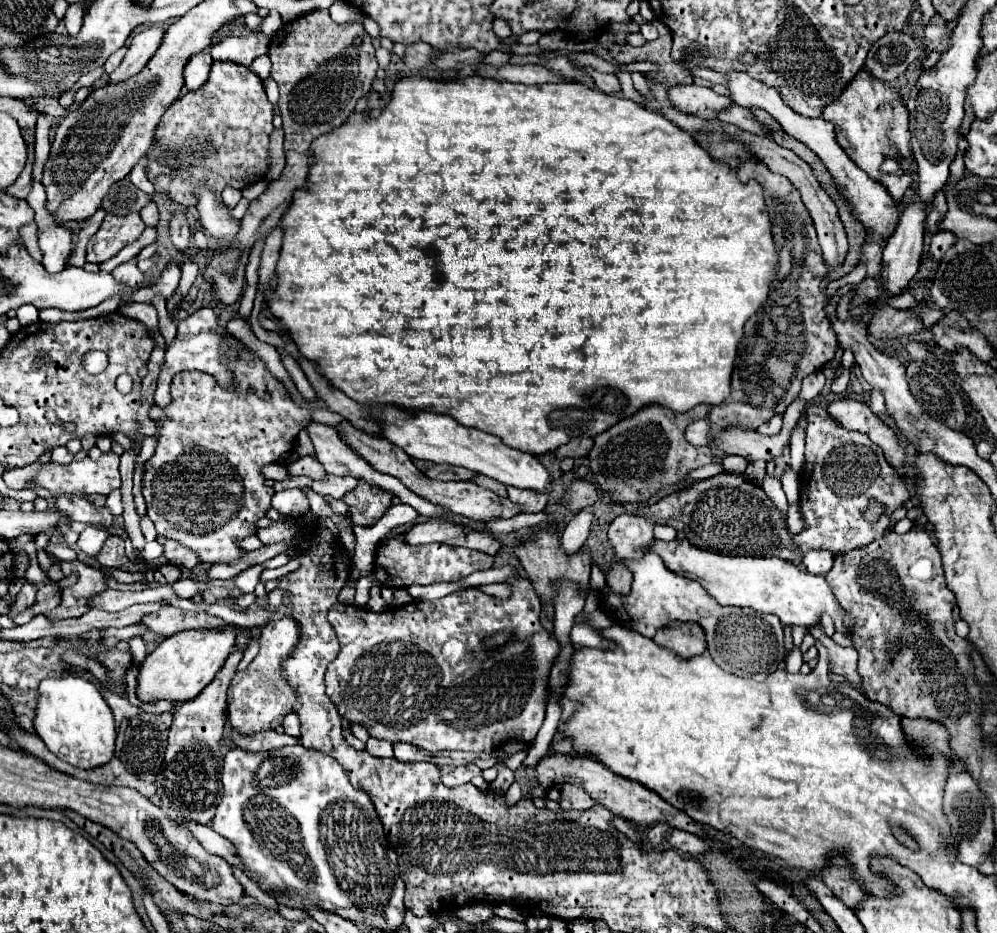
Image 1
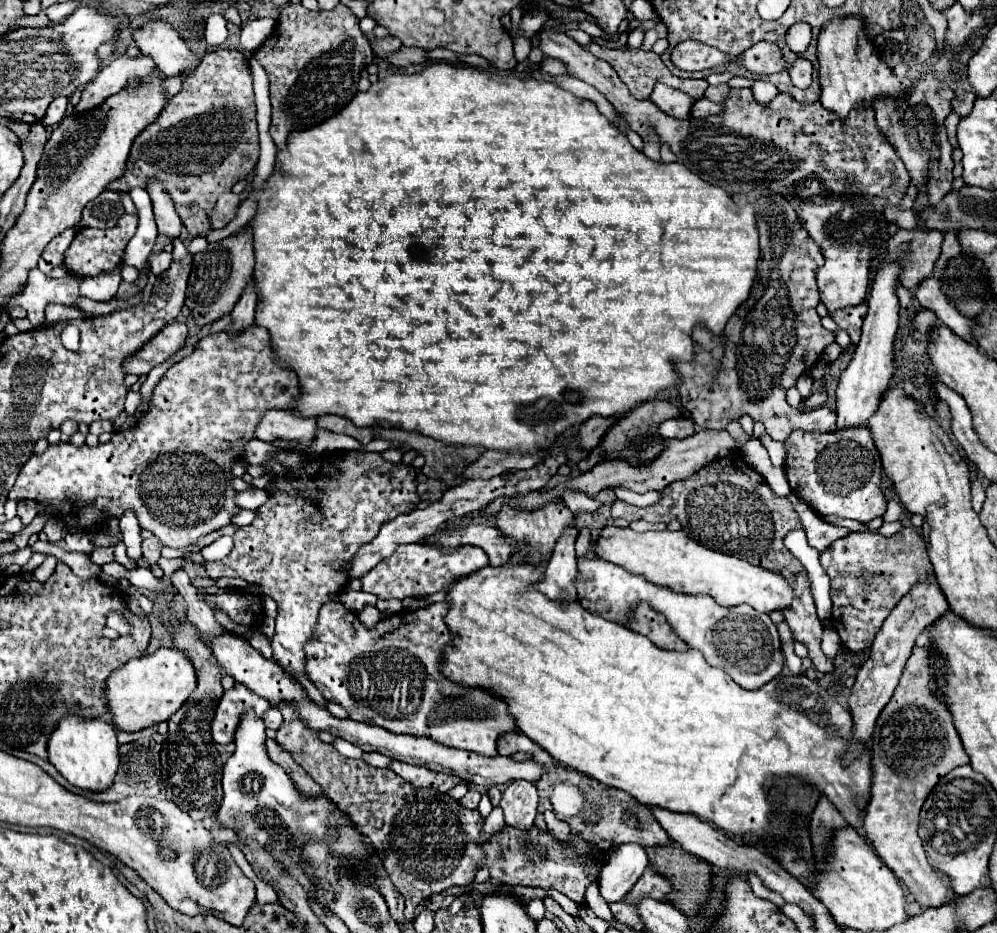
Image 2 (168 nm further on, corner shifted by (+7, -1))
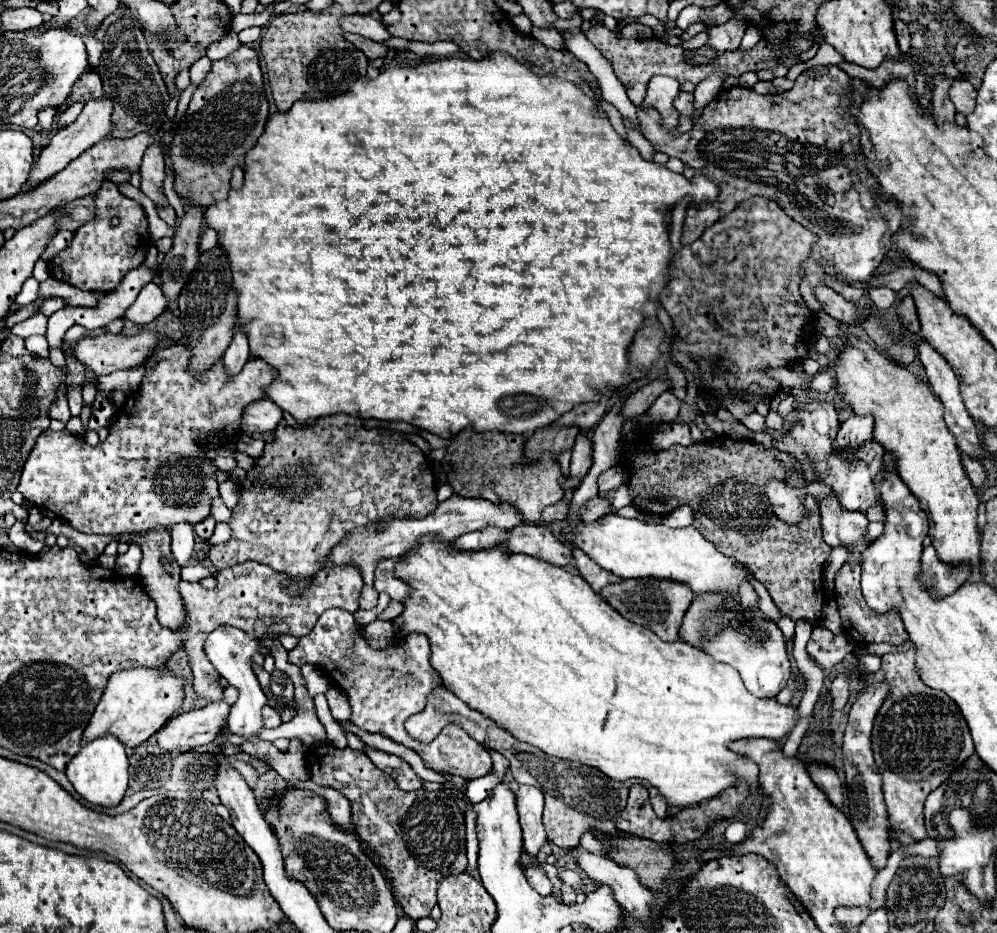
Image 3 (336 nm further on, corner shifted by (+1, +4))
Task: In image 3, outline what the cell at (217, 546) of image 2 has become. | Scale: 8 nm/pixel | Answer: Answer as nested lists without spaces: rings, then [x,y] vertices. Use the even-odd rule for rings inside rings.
[[[216,524],[214,534],[210,536],[208,544],[226,544],[232,538],[232,530],[228,524]]]

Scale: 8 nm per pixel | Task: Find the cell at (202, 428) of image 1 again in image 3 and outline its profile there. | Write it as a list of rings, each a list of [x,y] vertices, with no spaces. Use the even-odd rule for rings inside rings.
[[[172,344],[164,350],[154,352],[154,368],[152,358],[146,362],[146,376],[140,388],[128,396],[124,408],[128,416],[118,418],[112,426],[112,432],[98,446],[90,446],[82,436],[70,434],[66,428],[60,432],[46,430],[38,436],[34,450],[30,452],[18,492],[26,502],[54,512],[58,518],[72,524],[76,530],[84,534],[120,534],[120,532],[142,532],[150,528],[166,528],[170,530],[174,524],[186,522],[196,526],[198,522],[210,516],[212,500],[220,496],[216,472],[218,468],[206,456],[206,448],[200,446],[200,436],[218,436],[220,442],[232,440],[240,436],[240,422],[246,406],[266,396],[266,388],[278,376],[278,370],[266,364],[260,358],[250,358],[242,372],[236,376],[228,376],[224,362],[214,362],[202,374],[190,372],[192,348],[182,344]]]

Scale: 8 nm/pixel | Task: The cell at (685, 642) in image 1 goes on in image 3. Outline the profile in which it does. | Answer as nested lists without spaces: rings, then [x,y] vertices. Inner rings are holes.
[[[624,580],[622,584],[610,586],[602,598],[630,622],[646,626],[664,642],[676,642],[680,640],[678,630],[694,594],[690,594],[690,588],[682,588],[682,584],[670,584],[668,580]]]

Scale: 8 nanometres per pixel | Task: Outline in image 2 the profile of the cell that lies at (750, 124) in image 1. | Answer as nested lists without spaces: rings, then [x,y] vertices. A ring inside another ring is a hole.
[[[706,97],[694,101],[694,105],[692,105],[692,119],[706,119],[706,117],[718,115],[718,113],[722,113],[722,105],[712,103]]]

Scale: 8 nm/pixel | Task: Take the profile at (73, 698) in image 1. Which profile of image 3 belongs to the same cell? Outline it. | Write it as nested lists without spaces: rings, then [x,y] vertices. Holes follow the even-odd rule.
[[[106,734],[92,742],[86,742],[78,754],[70,758],[66,764],[66,776],[76,788],[76,792],[92,804],[98,806],[114,806],[118,804],[128,788],[128,754],[126,746],[114,736]]]

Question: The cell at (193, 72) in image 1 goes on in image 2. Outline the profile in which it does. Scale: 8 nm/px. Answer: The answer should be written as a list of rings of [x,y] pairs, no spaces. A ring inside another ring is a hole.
[[[164,19],[144,23],[134,33],[134,41],[140,53],[152,57],[156,67],[166,77],[172,77],[182,71],[188,73],[198,65],[198,57],[186,47],[178,31]]]

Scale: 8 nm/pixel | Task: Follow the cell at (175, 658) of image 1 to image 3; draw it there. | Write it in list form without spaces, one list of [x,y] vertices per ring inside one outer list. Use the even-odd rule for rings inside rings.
[[[166,666],[160,668],[128,668],[118,670],[110,676],[104,694],[86,726],[82,740],[94,740],[94,736],[104,736],[106,732],[118,736],[124,746],[136,748],[140,742],[146,742],[152,734],[162,728],[172,716],[182,710],[184,702],[184,676],[172,672]]]

